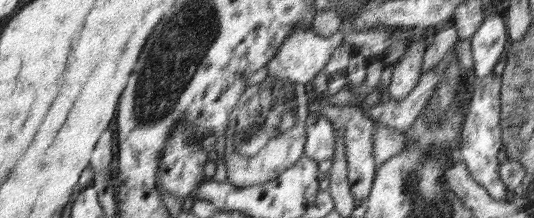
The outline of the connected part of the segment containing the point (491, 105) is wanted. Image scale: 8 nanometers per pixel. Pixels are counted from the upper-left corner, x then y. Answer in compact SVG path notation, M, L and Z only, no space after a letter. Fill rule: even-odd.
M491 73L481 78L481 86L468 101L470 117L466 117L466 133L461 133L462 144L458 149L459 158L468 168L470 177L475 179L495 200L505 200L506 187L498 177L498 151L502 149L501 130L501 76Z

